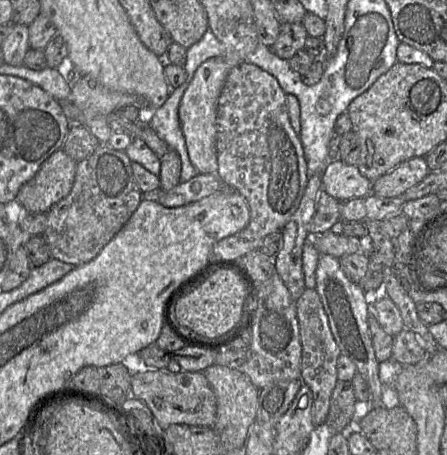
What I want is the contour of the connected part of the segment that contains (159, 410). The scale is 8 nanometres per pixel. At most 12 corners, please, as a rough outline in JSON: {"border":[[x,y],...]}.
{"border":[[203,372],[133,374],[131,395],[160,431],[212,427],[216,396]]}

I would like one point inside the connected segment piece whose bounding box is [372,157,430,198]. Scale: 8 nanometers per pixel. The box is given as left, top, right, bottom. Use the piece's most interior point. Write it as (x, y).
(393, 184)

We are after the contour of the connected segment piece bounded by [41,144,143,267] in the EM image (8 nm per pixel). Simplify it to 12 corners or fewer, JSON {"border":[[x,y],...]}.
{"border":[[100,145],[47,212],[51,258],[90,262],[142,200],[127,154]]}

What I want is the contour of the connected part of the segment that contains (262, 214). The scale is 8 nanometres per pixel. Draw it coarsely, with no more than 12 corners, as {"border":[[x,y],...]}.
{"border":[[230,69],[217,175],[250,220],[214,245],[242,259],[282,230],[310,176],[277,79]]}

